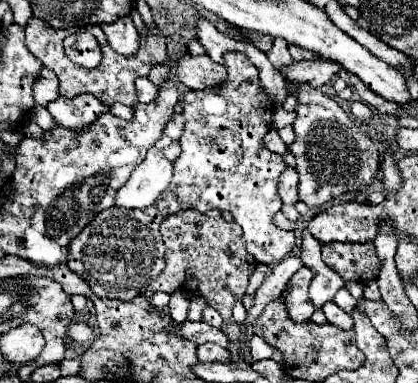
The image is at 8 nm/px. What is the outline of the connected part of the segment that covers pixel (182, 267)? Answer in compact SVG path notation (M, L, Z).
M183 209L163 219L161 235L167 247L165 251L167 265L159 273L159 277L149 285L149 293L165 291L171 295L177 289L183 289L191 275L197 281L197 295L203 297L207 305L211 305L221 313L223 325L219 329L227 335L229 341L235 343L241 341L243 327L231 319L233 317L231 309L233 303L243 297L247 289L247 281L257 267L257 261L245 249L241 227L235 221L225 221L219 209L211 209L207 213L199 213L197 209Z

